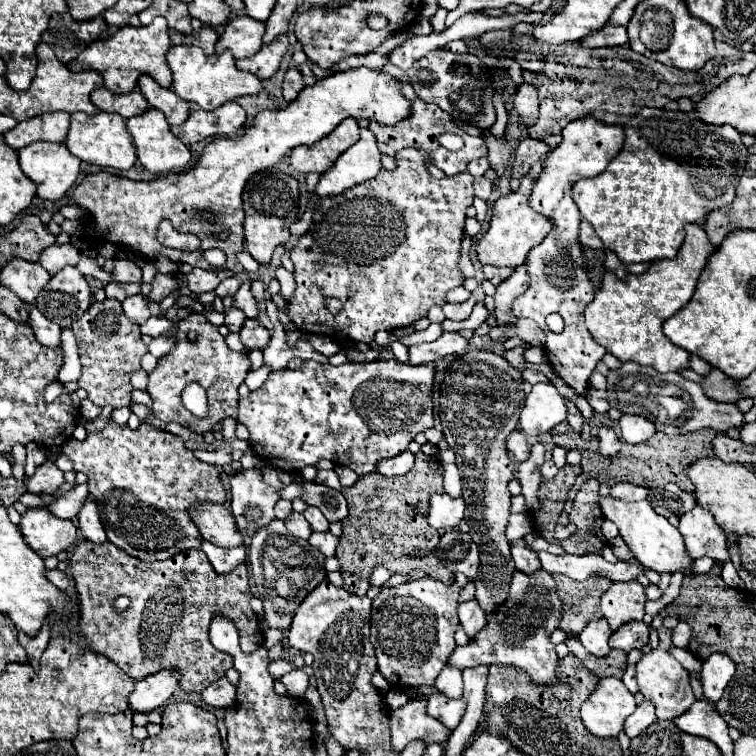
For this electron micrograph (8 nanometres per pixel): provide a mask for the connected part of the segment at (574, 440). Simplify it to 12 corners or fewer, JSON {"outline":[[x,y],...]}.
{"outline":[[566,421],[552,429],[552,441],[566,449],[588,449],[588,443]]}

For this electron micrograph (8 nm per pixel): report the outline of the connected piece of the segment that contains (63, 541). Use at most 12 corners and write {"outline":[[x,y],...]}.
{"outline":[[46,507],[20,521],[26,543],[50,557],[76,541],[76,525]]}

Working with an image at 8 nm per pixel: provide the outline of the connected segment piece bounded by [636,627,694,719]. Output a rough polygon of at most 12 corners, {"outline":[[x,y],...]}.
{"outline":[[672,629],[636,663],[640,693],[658,719],[694,703],[690,673],[672,657]]}

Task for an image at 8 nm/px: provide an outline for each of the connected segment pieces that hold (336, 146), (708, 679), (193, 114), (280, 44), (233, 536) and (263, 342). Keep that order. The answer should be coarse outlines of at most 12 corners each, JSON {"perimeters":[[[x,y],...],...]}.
{"perimeters":[[[344,119],[328,137],[292,149],[300,173],[328,171],[358,141],[356,119]],[[712,653],[702,667],[706,699],[716,703],[734,673],[728,655]],[[236,101],[216,111],[190,103],[186,123],[172,133],[186,145],[216,135],[232,137],[246,125]],[[280,35],[254,57],[236,67],[270,79],[288,51],[288,37]],[[220,503],[190,511],[202,537],[218,547],[236,547],[242,535]],[[246,319],[240,331],[244,351],[264,349],[270,331],[258,319]]]}

